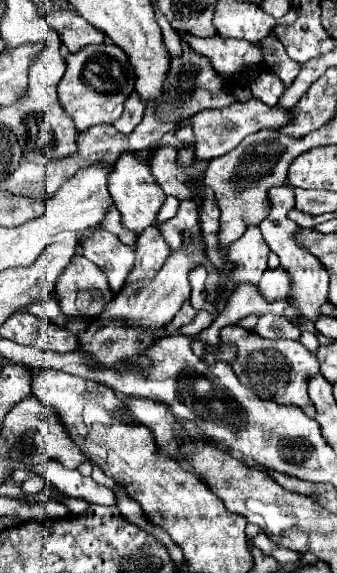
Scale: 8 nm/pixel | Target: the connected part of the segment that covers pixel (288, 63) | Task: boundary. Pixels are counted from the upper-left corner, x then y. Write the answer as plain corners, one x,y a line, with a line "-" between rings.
270,34
264,42
260,42
260,48
264,52
262,66
268,68
270,72
274,72
276,76
280,76
284,86
290,86
294,82
294,78
298,76
300,66
296,66
296,62
292,62
292,58
288,58
282,42
274,34

